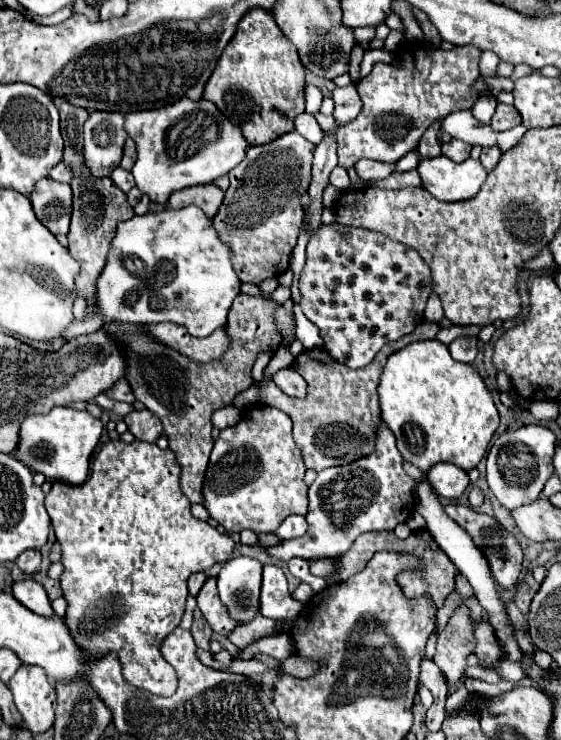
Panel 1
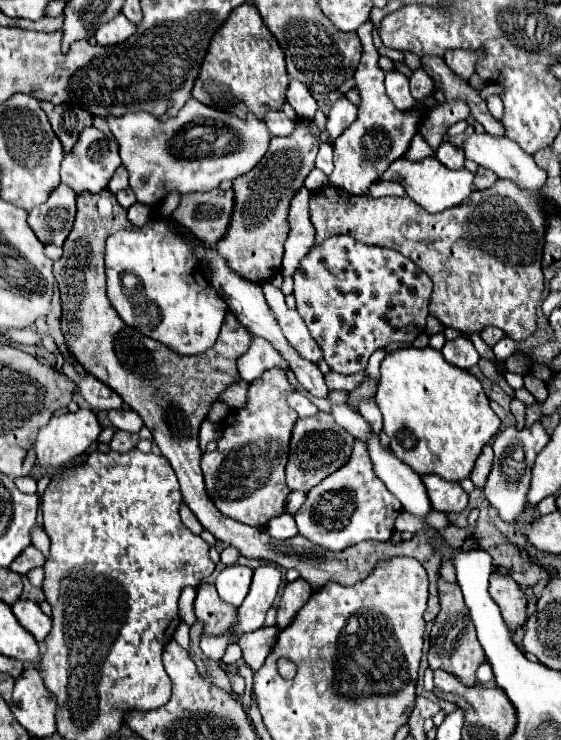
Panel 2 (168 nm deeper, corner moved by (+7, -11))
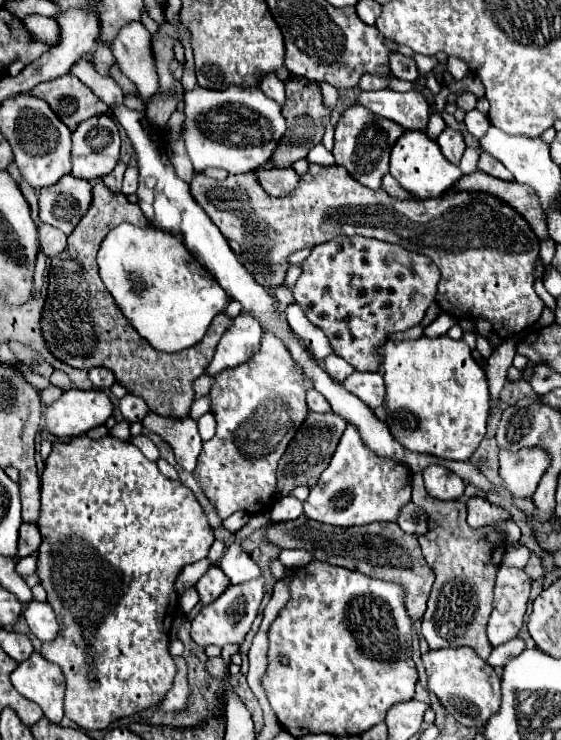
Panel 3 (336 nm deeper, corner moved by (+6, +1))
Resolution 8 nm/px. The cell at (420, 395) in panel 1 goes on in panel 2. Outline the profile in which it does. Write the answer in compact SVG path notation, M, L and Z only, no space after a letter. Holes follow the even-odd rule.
M411 346L389 352L381 362L381 380L375 402L383 414L383 432L391 438L393 454L417 474L439 474L449 482L461 482L471 474L481 448L491 442L501 424L501 420L489 406L481 382L467 370L445 362L443 354L439 350L433 350L431 346L421 350Z

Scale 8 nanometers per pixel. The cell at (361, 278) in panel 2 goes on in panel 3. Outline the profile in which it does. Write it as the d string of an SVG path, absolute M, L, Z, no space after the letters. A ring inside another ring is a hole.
M336 236L330 242L318 244L302 262L302 274L296 280L292 294L306 318L324 330L340 358L344 358L358 372L378 372L382 368L382 354L376 354L376 350L382 352L390 334L420 324L426 308L434 302L438 280L440 270L436 264L418 252L410 252L398 244L388 244L376 238Z

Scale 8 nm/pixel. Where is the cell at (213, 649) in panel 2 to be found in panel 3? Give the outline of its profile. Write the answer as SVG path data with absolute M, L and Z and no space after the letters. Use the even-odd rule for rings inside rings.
M258 576L250 582L228 586L218 600L214 600L208 606L202 606L202 610L196 614L196 618L192 620L190 638L202 648L206 648L210 644L214 644L214 646L242 644L252 622L254 622L254 618L256 618L262 596L264 596L264 578L262 576Z

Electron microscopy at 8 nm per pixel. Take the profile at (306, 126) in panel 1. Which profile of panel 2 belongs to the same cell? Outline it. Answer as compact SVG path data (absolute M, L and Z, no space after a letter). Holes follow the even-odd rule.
M269 112L265 116L265 122L273 136L289 136L293 134L293 128L295 128L295 124L283 112Z

